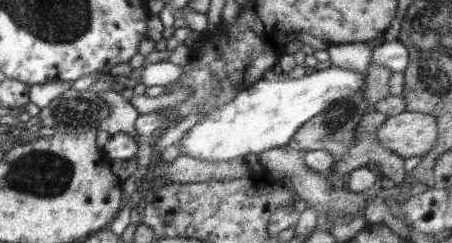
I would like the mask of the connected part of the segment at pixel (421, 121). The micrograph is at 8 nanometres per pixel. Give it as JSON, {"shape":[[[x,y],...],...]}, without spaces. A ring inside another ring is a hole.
{"shape":[[[403,111],[387,115],[375,135],[379,146],[401,158],[423,156],[436,141],[436,120],[428,114]]]}

